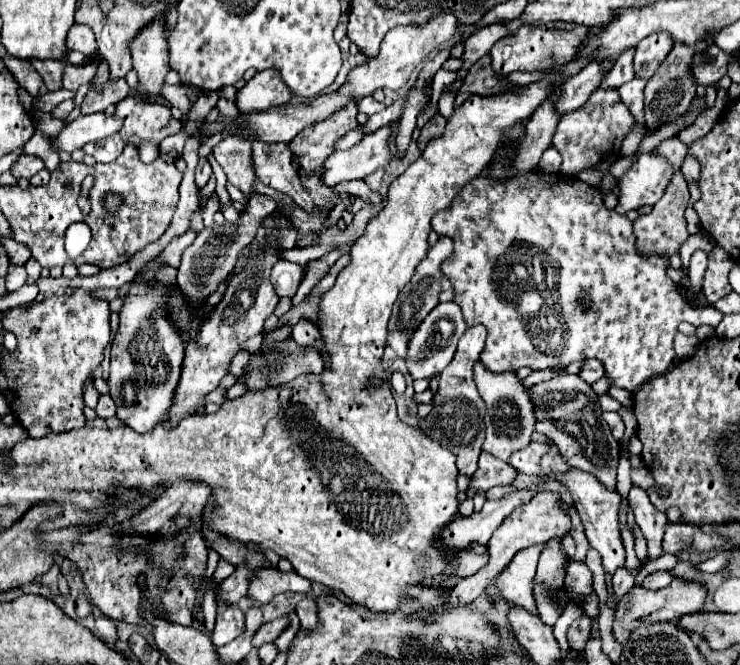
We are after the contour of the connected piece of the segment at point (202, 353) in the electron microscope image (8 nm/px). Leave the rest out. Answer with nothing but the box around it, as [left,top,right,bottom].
[164,247,278,425]

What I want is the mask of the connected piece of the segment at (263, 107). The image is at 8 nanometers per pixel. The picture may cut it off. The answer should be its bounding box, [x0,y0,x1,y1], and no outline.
[236,69,292,115]

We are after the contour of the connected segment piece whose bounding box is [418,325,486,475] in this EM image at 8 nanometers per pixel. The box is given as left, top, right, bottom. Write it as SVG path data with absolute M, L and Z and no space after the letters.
M484 325L470 327L464 337L458 343L456 357L450 361L448 369L444 369L438 379L440 387L432 399L432 411L418 421L418 427L428 433L432 441L438 441L442 447L448 447L458 459L458 471L462 475L474 475L478 469L478 457L480 457L480 447L484 443L484 401L476 391L474 377L472 377L472 365L480 359L480 353L484 349L486 341L486 329Z

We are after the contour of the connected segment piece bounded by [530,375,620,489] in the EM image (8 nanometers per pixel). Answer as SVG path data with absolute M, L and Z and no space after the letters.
M562 375L530 387L536 405L536 431L546 433L560 449L560 455L582 471L592 473L608 489L616 489L616 465L620 459L620 443L612 437L608 423L602 419L598 395L578 375Z

